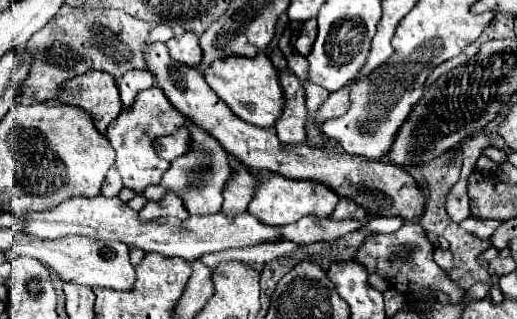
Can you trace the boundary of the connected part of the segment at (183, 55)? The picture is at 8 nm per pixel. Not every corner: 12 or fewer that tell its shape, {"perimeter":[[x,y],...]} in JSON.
{"perimeter":[[193,32],[173,36],[167,48],[173,60],[197,66],[203,56]]}

